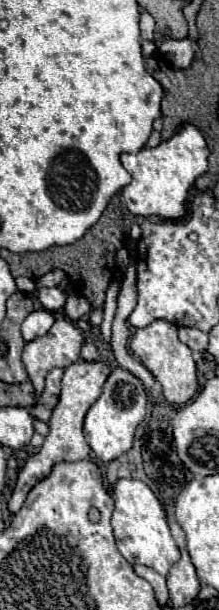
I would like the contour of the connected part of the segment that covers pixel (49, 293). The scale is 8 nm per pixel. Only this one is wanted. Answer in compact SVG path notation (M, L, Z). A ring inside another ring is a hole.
M59 286L41 288L41 290L39 290L39 302L41 302L41 306L43 306L45 310L49 310L49 312L61 310L61 308L65 306L65 298L67 298L67 294L65 294L65 290L61 290Z

